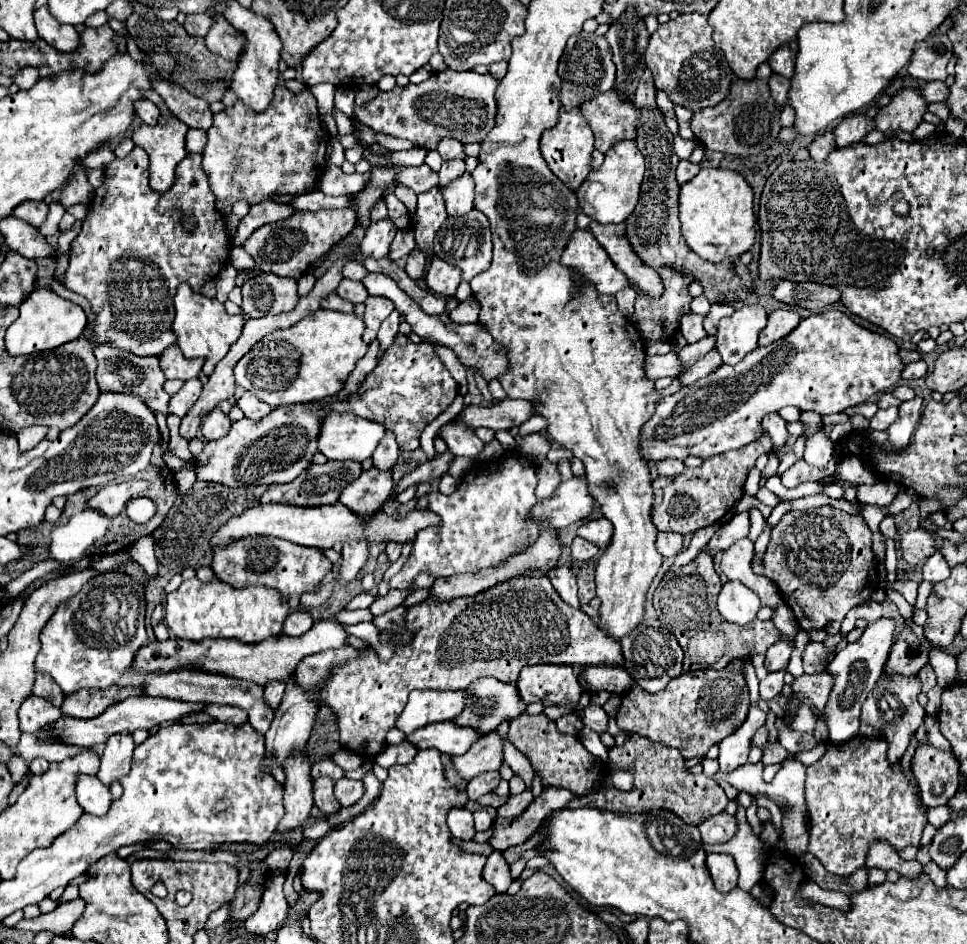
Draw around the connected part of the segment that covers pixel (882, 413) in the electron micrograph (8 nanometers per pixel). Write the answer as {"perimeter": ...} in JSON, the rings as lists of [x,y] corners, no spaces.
{"perimeter":[[[891,406],[887,410],[879,410],[873,416],[873,428],[875,430],[887,430],[895,420],[897,420],[897,408],[895,406]]]}

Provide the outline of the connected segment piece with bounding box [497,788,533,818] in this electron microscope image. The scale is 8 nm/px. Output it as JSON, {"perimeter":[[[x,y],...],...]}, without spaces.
{"perimeter":[[[527,788],[525,792],[517,794],[517,796],[509,796],[509,800],[497,808],[497,814],[503,816],[503,818],[513,818],[517,814],[521,814],[533,800],[533,794],[531,794],[531,788]]]}

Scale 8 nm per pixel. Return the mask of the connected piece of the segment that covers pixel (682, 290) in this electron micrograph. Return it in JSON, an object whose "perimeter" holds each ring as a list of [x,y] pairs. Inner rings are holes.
{"perimeter":[[[661,268],[659,276],[661,276],[661,280],[665,284],[663,296],[658,299],[649,299],[643,298],[643,296],[639,296],[638,294],[634,306],[635,312],[631,316],[635,317],[637,330],[641,332],[643,340],[647,340],[647,342],[649,340],[651,342],[655,342],[655,340],[667,340],[667,342],[671,342],[675,338],[675,334],[679,332],[679,322],[681,322],[683,314],[687,314],[691,310],[689,304],[693,300],[693,296],[687,290],[689,284],[693,282],[693,278],[689,274],[681,274],[681,272],[673,270],[673,268]]]}

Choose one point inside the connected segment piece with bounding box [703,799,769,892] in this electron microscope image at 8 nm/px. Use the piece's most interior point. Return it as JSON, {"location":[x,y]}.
{"location":[749,852]}

